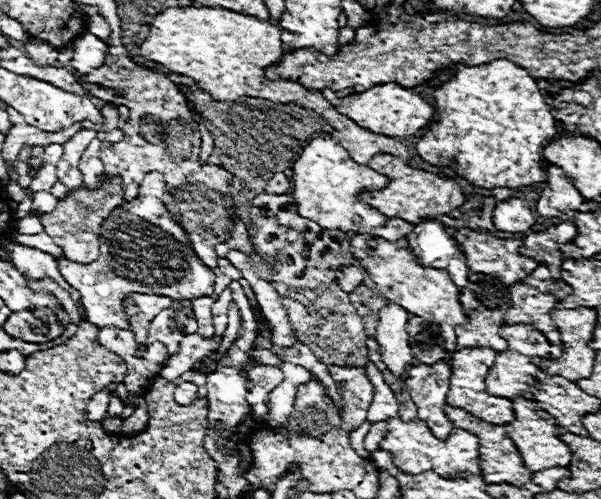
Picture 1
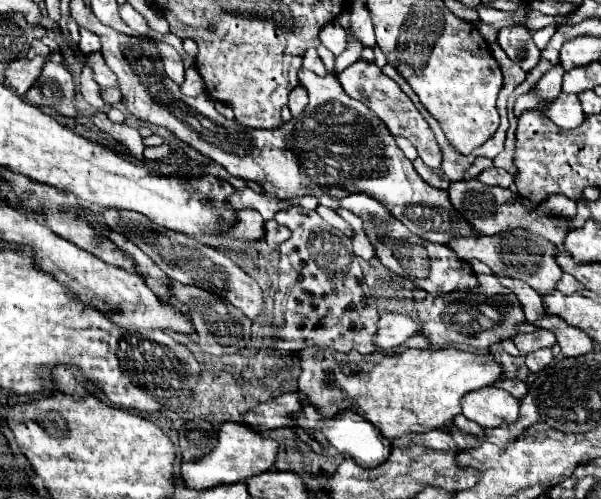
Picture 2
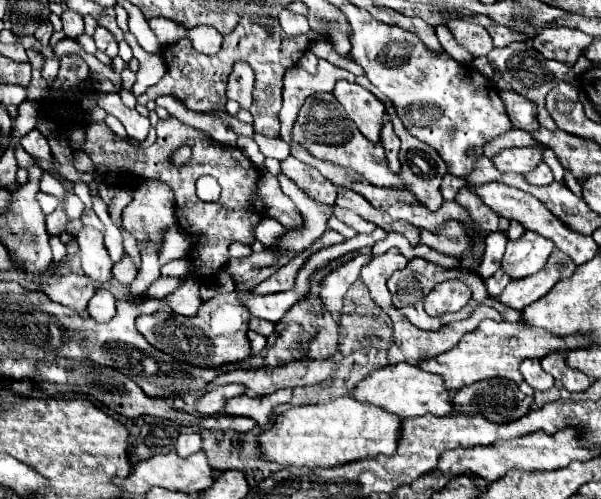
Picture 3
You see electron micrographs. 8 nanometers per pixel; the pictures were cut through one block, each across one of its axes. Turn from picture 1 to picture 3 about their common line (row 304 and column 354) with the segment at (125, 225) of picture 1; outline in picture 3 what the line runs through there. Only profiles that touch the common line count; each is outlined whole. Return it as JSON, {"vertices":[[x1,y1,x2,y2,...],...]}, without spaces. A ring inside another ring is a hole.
{"vertices":[[338,80,332,90,334,98,342,104,346,114,354,120,358,130,372,142,378,142,382,120,386,116,384,104,372,96,360,84,350,84,346,80]]}

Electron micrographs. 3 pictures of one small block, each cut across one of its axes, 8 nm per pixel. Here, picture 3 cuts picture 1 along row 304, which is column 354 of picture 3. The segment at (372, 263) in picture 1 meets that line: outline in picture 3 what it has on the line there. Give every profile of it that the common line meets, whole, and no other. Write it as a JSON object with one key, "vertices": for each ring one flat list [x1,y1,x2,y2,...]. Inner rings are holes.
{"vertices":[[350,394,340,396,320,406,296,406,274,420,274,428,264,430,258,436,258,452,268,462,282,466,308,466,308,468,332,468,350,464,362,458,374,458,378,454,392,456,398,444,398,430,402,420,376,408,362,404]]}

